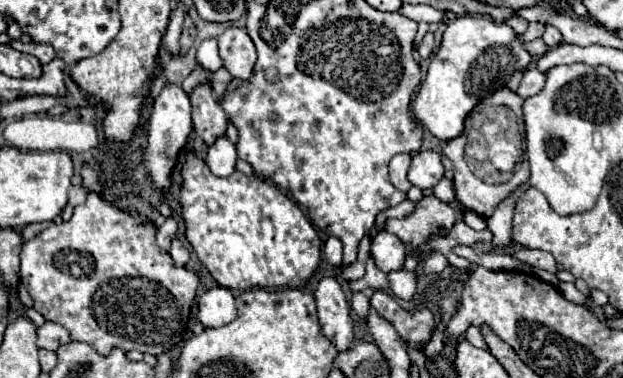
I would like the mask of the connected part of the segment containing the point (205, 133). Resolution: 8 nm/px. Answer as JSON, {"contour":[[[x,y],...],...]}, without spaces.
{"contour":[[[197,84],[189,98],[193,104],[193,128],[209,146],[215,142],[217,136],[223,136],[227,130],[225,112],[215,100],[209,84]]]}

